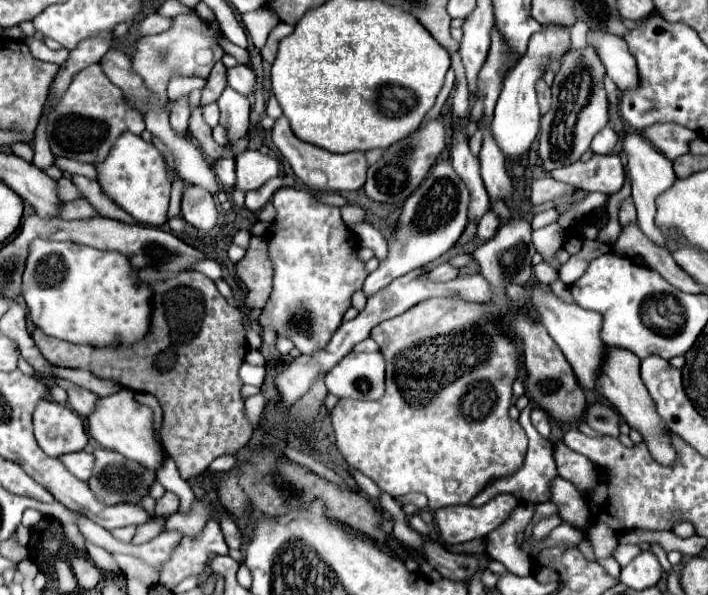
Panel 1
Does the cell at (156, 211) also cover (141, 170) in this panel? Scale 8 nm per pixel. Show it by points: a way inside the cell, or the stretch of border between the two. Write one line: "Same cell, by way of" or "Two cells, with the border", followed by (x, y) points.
Same cell, by way of (155, 203), (148, 191)

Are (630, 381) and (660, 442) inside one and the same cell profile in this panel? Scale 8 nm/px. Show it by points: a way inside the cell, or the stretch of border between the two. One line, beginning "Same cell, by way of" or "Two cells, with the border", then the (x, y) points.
Same cell, by way of (640, 412)

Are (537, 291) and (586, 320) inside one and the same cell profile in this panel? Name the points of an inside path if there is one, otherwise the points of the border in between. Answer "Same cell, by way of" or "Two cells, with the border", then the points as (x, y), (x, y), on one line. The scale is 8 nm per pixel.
Same cell, by way of (563, 313)

